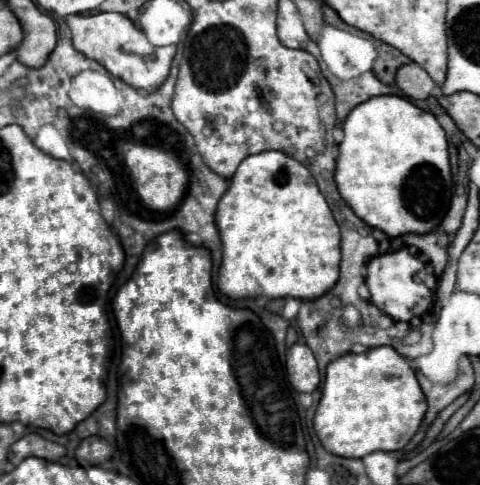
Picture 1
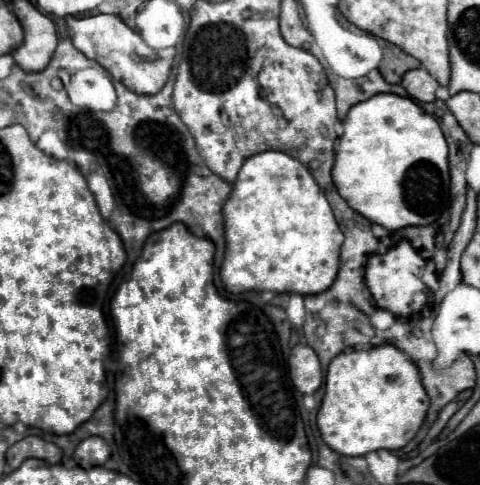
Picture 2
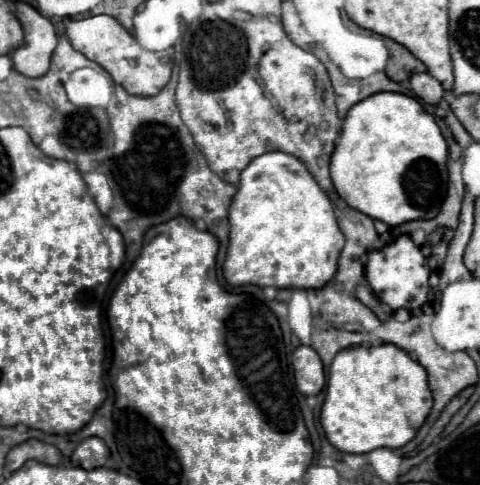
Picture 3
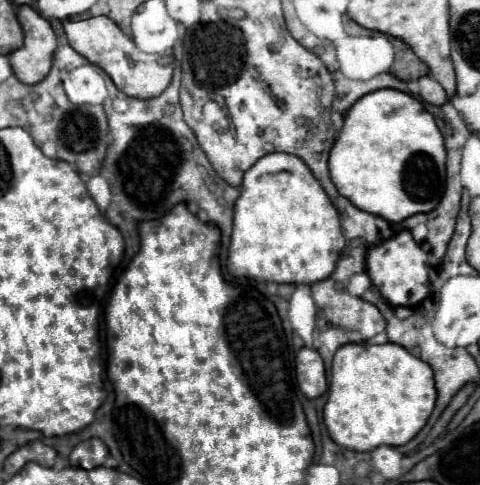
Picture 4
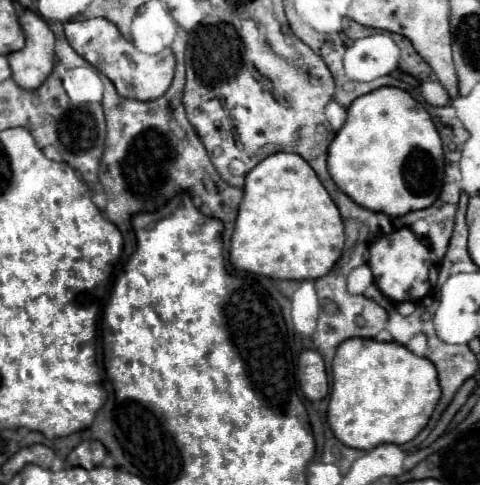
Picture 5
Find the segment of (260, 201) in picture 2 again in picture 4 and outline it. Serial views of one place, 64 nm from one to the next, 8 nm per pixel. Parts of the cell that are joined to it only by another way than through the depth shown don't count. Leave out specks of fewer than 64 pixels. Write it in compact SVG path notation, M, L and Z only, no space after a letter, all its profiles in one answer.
M272 152L256 160L256 164L244 172L240 196L234 204L234 230L226 262L232 278L252 278L276 284L314 284L326 280L334 272L344 244L346 240L340 230L336 208L298 156Z

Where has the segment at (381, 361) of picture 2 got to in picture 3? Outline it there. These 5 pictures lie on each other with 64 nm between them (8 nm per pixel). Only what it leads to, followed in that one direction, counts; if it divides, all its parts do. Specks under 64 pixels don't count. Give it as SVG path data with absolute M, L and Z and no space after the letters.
M394 344L356 346L336 354L330 364L326 400L320 424L326 440L348 454L368 454L376 448L402 448L424 424L432 408L426 370Z

